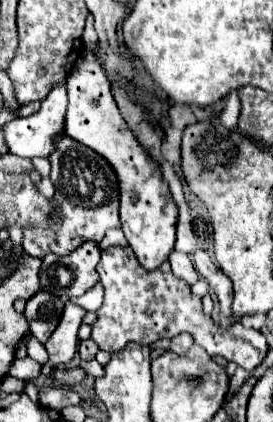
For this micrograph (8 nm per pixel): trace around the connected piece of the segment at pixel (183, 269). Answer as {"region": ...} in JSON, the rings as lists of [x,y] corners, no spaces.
{"region":[[[172,252],[172,254],[170,254],[170,264],[172,264],[172,272],[174,272],[178,278],[186,280],[188,284],[194,284],[194,282],[200,278],[198,272],[194,270],[192,262],[186,262],[186,260],[184,260],[184,254],[180,254],[180,252]]]}

